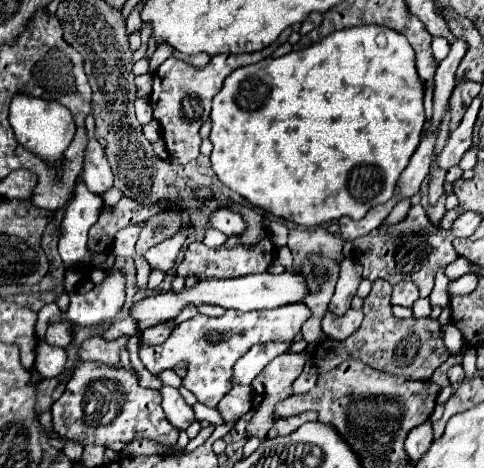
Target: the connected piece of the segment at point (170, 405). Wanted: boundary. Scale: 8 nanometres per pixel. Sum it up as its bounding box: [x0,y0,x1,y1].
[161,386,195,430]

